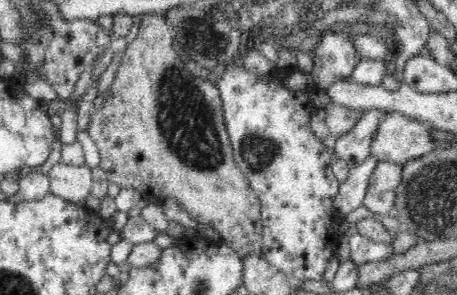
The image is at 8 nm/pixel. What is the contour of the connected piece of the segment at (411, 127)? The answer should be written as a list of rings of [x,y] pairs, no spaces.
[[[389,111],[379,122],[370,154],[375,155],[378,161],[391,161],[403,166],[438,152],[439,143],[431,137],[432,128],[419,119]]]

